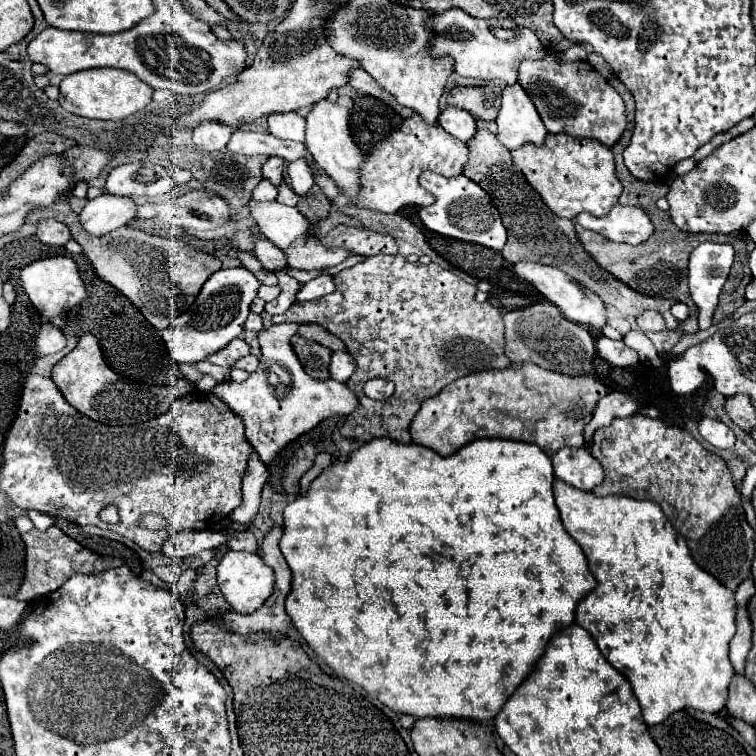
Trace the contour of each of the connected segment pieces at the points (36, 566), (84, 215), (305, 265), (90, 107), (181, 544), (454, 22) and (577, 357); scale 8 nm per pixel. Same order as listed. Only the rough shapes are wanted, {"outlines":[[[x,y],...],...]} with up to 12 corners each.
{"outlines":[[[56,525],[24,533],[18,601],[54,593],[98,555]],[[126,197],[90,199],[78,217],[100,237],[130,223],[136,205]],[[310,233],[282,249],[290,269],[330,269],[350,257]],[[122,69],[66,75],[58,103],[88,119],[124,119],[152,87]],[[182,531],[164,542],[164,555],[184,559],[224,545],[218,531]],[[462,9],[430,19],[432,55],[462,77],[516,83],[518,63],[544,57],[514,21]],[[552,303],[504,313],[512,363],[592,373],[595,340]]]}

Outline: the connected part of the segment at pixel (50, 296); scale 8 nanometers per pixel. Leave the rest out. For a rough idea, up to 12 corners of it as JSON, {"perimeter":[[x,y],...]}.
{"perimeter":[[68,255],[20,269],[32,305],[48,319],[86,299]]}

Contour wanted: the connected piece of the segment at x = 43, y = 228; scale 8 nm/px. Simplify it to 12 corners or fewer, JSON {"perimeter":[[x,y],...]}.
{"perimeter":[[56,219],[40,221],[36,237],[44,245],[66,245],[72,235]]}

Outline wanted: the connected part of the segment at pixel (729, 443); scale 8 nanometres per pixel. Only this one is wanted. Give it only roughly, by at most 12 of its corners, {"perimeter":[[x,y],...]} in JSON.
{"perimeter":[[704,417],[700,435],[718,449],[734,447],[734,433],[718,419]]}

